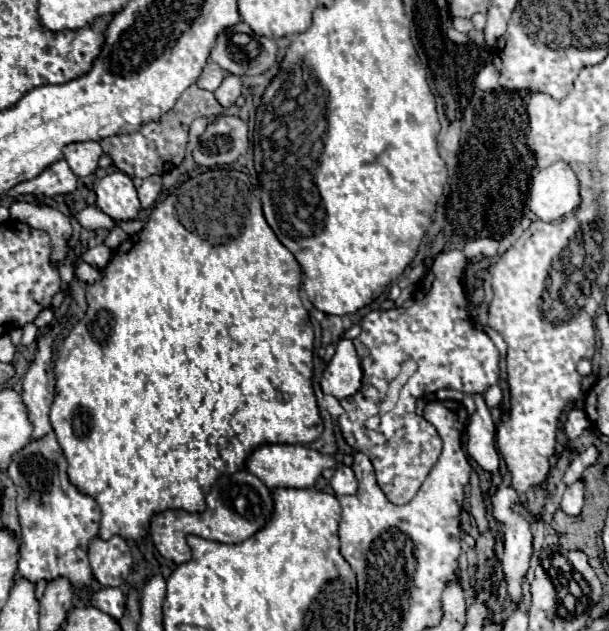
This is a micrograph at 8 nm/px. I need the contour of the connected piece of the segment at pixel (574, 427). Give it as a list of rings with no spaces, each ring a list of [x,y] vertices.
[[[570,410],[568,422],[564,426],[564,432],[568,438],[578,438],[586,428],[590,428],[590,420],[586,418],[584,410]]]

